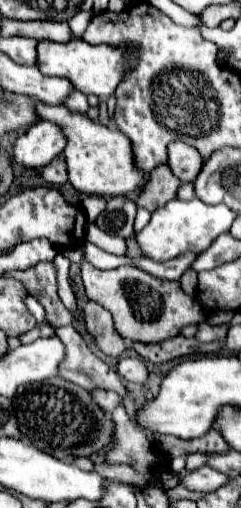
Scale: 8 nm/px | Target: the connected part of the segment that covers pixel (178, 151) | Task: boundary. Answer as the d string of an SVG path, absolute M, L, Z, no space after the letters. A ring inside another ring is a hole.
M177 139L173 143L169 143L167 147L167 165L173 171L173 175L181 181L195 181L197 173L201 171L201 163L203 157L199 155L199 151L191 145L187 145L185 141Z

